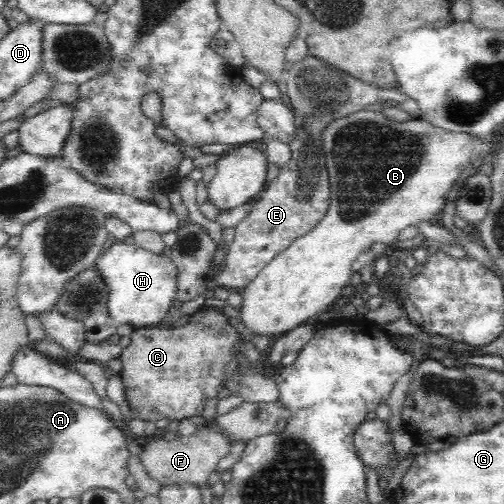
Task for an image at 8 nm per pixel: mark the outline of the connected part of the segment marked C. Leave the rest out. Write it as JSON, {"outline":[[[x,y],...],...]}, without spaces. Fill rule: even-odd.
{"outline":[[[206,307],[190,318],[190,322],[184,328],[170,328],[170,330],[158,330],[158,328],[144,327],[135,329],[131,335],[132,342],[125,348],[120,356],[122,369],[117,373],[124,383],[126,404],[131,412],[132,419],[157,420],[168,418],[169,420],[182,420],[192,416],[202,415],[204,404],[207,400],[217,398],[221,392],[222,380],[224,380],[224,368],[235,357],[243,356],[237,352],[236,343],[241,342],[235,328],[229,324],[229,313],[222,309]]]}

